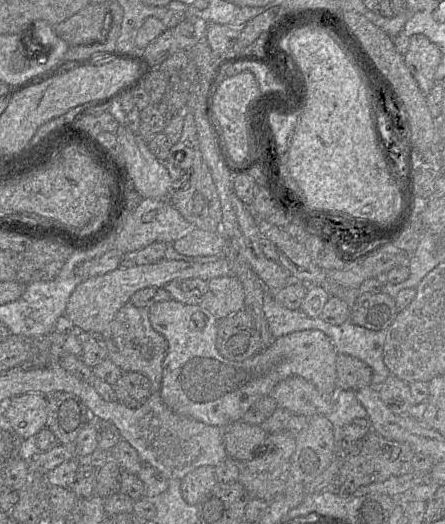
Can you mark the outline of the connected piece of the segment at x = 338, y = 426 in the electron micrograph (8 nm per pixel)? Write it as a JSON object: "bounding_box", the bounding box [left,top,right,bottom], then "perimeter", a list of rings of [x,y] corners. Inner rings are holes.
{"bounding_box":[327,390,368,448],"perimeter":[[[338,390],[334,398],[334,408],[327,416],[334,428],[336,448],[344,446],[343,428],[357,418],[368,418],[367,411],[358,401],[355,391]]]}

